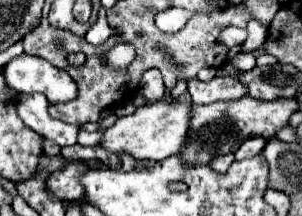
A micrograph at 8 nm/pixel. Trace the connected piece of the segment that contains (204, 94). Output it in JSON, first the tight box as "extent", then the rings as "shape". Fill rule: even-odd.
{"extent":[188,76,248,104],"shape":[[[214,76],[210,82],[194,78],[188,82],[188,92],[194,104],[212,104],[220,100],[238,100],[248,94],[248,86],[230,76]]]}

